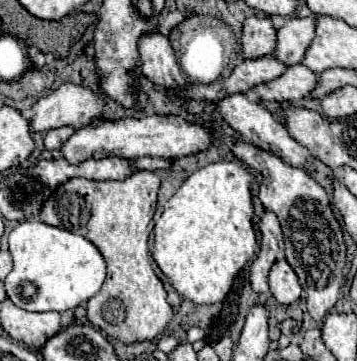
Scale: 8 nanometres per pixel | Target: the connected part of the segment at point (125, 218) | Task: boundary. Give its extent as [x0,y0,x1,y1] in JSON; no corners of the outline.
[40,170,172,344]

